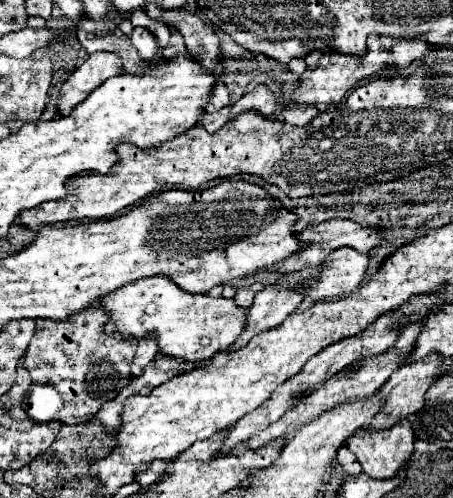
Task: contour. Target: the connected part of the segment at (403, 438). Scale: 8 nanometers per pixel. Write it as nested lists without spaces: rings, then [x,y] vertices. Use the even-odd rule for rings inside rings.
[[[399,419],[399,423],[395,423],[393,427],[381,429],[381,431],[375,431],[371,427],[359,427],[347,439],[349,451],[355,453],[363,471],[367,475],[371,475],[373,479],[393,479],[407,465],[407,461],[411,459],[413,445],[415,445],[415,435],[413,435],[411,423],[407,419]]]

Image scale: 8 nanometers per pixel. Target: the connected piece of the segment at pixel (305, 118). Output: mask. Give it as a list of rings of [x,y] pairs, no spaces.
[[[287,103],[281,109],[281,117],[289,125],[307,125],[319,111],[311,105],[297,105],[297,103]]]

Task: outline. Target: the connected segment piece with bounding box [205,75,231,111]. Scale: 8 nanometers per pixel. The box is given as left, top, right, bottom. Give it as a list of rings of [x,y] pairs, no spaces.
[[[217,75],[217,79],[219,79],[219,83],[215,83],[215,87],[213,87],[211,99],[209,99],[205,111],[217,111],[217,109],[221,109],[225,105],[231,105],[231,97],[229,97],[229,91],[227,91],[223,79],[219,75]]]

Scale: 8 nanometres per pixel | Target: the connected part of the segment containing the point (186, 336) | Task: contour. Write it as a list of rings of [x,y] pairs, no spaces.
[[[163,275],[127,283],[127,287],[103,297],[101,305],[111,313],[111,323],[105,325],[105,331],[119,331],[135,339],[157,331],[157,343],[165,355],[191,363],[205,361],[217,351],[231,347],[243,333],[247,321],[247,309],[239,307],[233,299],[183,291],[171,279],[163,279]]]

